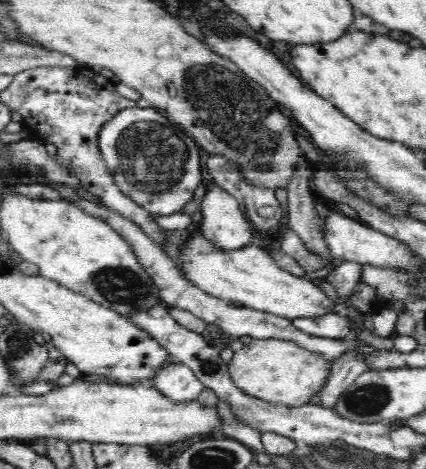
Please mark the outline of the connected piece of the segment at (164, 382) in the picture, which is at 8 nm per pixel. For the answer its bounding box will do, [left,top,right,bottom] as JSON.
[153,360,204,400]

